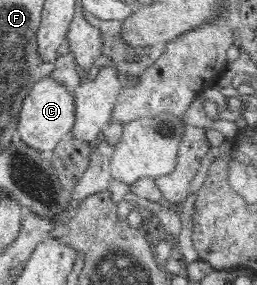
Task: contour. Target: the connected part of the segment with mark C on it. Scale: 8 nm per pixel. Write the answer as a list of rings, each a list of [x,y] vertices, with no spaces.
[[[46,73],[45,78],[38,80],[27,94],[27,98],[23,99],[16,134],[27,146],[43,152],[43,150],[54,150],[65,136],[70,136],[73,124],[75,124],[75,99],[71,90]]]

